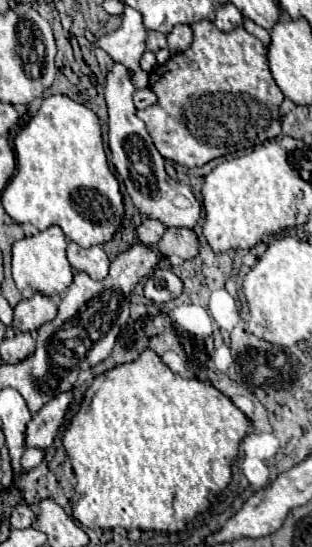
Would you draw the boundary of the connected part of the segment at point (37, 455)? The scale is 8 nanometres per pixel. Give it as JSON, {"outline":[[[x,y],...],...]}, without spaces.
{"outline":[[[27,448],[27,450],[23,452],[23,458],[21,458],[21,468],[23,468],[23,472],[29,472],[29,470],[33,470],[35,466],[39,466],[41,460],[43,460],[43,450],[39,450],[39,448]]]}

